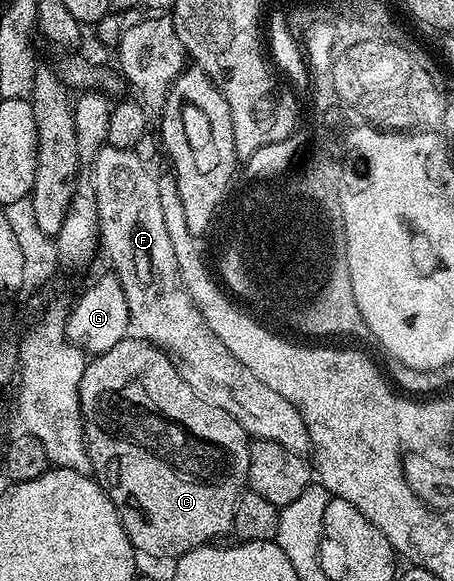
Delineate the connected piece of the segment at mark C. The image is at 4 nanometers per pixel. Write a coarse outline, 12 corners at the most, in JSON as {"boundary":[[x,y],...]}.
{"boundary":[[136,335],[79,383],[138,554],[232,530],[251,438]]}

